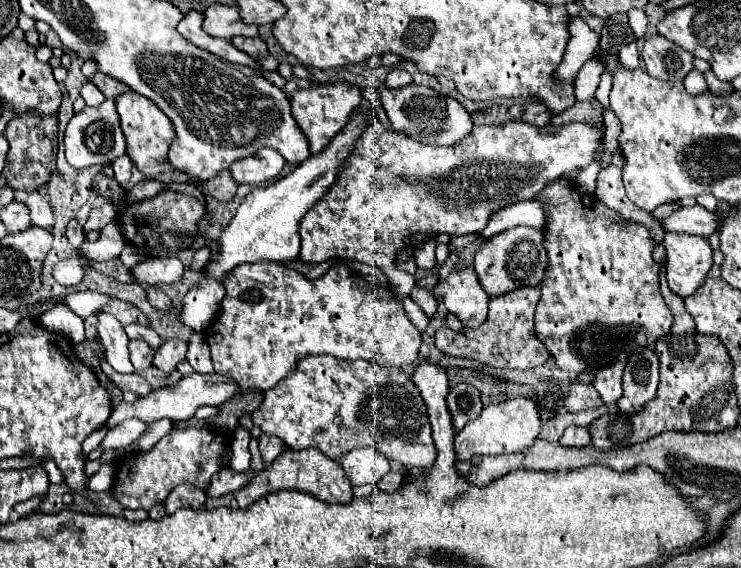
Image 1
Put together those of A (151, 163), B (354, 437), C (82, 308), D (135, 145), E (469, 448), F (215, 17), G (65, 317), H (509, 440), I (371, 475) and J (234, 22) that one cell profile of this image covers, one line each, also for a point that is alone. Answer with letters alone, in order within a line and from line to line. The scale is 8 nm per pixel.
A D
B
C
E H
F J
G
I

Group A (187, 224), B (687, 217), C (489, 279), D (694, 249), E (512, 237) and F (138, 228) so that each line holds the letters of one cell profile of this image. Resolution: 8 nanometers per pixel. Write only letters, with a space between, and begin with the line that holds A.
A F
B
C E
D

